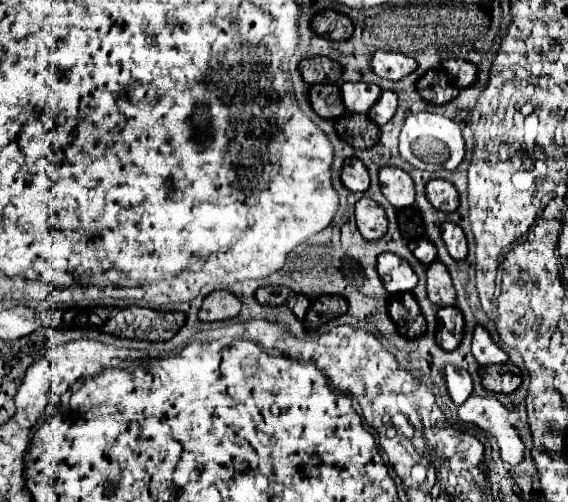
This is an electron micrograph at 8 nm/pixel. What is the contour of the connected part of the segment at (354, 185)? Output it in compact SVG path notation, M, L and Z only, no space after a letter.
M357 157L345 159L343 169L341 169L341 183L355 193L363 193L369 187L367 167Z

